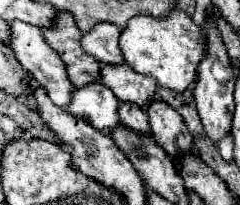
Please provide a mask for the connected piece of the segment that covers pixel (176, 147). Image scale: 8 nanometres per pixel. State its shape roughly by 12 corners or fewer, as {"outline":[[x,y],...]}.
{"outline":[[153,101],[149,129],[175,159],[191,149],[183,117],[165,101]]}

